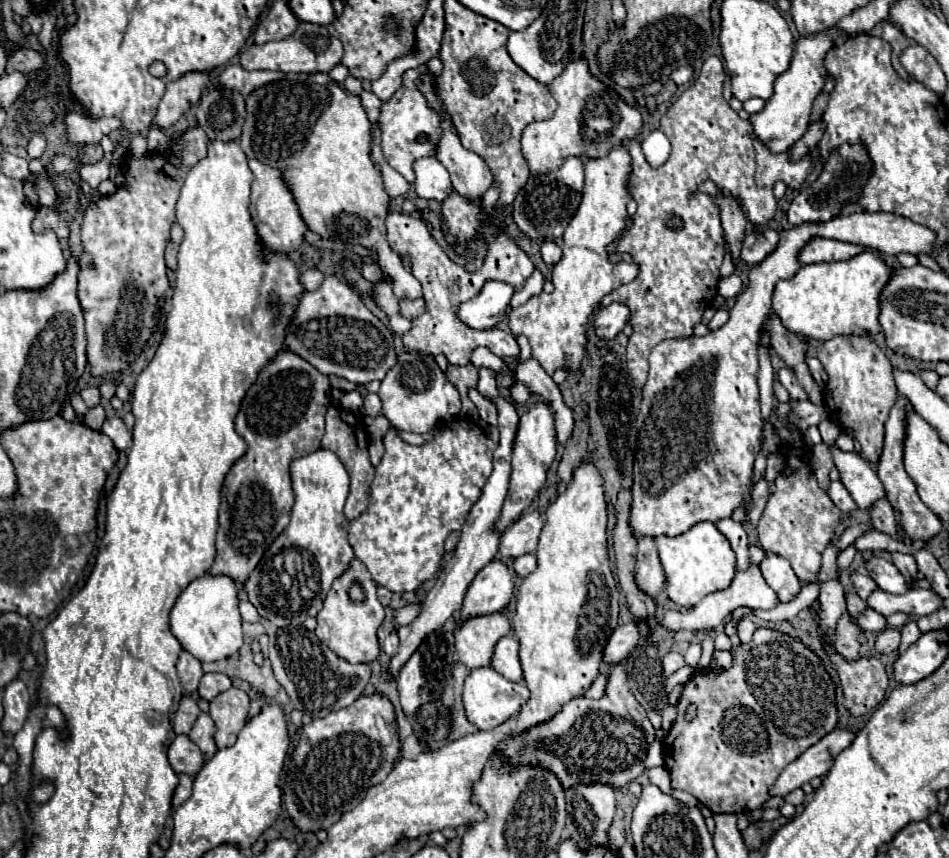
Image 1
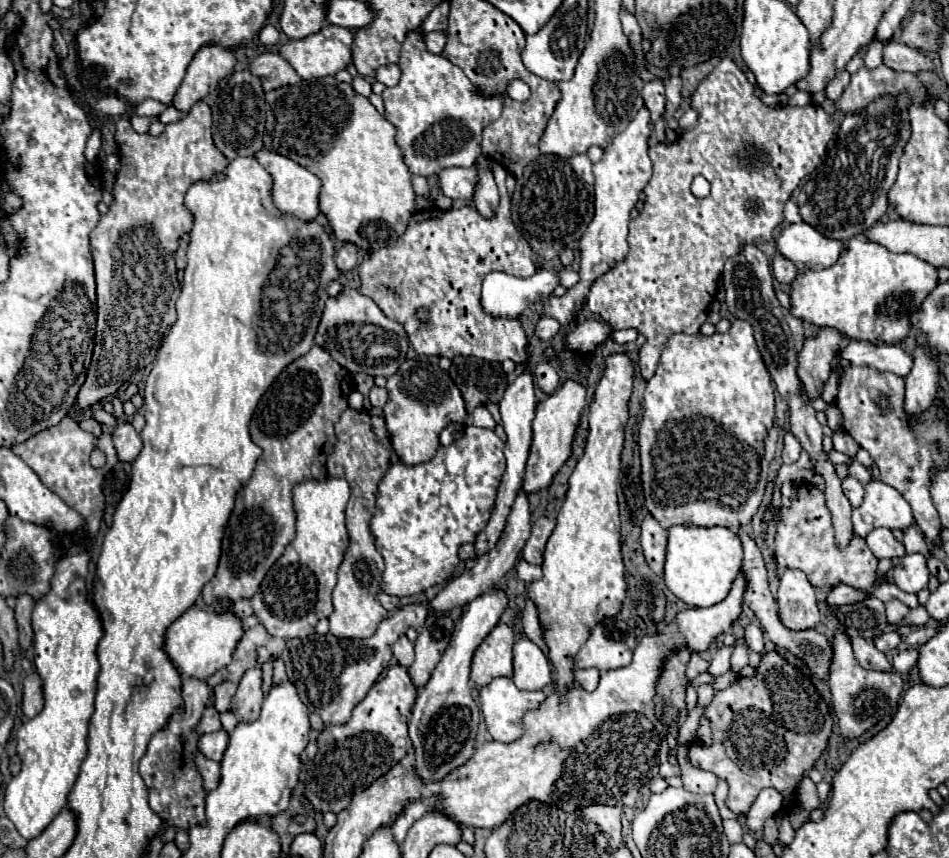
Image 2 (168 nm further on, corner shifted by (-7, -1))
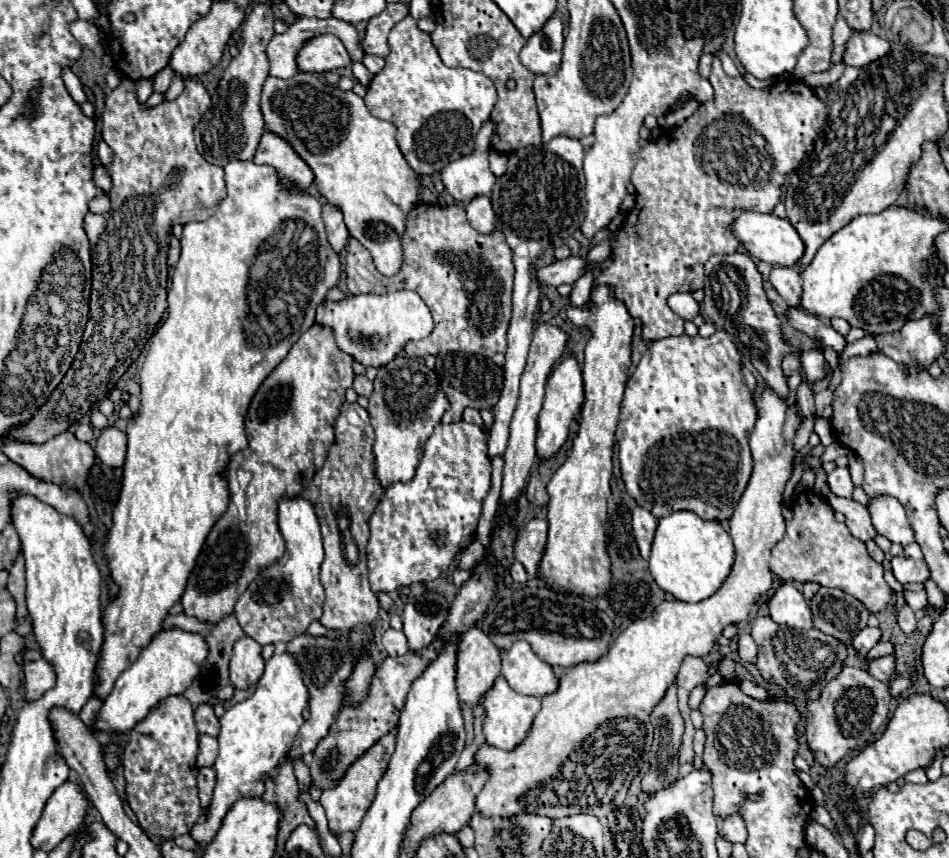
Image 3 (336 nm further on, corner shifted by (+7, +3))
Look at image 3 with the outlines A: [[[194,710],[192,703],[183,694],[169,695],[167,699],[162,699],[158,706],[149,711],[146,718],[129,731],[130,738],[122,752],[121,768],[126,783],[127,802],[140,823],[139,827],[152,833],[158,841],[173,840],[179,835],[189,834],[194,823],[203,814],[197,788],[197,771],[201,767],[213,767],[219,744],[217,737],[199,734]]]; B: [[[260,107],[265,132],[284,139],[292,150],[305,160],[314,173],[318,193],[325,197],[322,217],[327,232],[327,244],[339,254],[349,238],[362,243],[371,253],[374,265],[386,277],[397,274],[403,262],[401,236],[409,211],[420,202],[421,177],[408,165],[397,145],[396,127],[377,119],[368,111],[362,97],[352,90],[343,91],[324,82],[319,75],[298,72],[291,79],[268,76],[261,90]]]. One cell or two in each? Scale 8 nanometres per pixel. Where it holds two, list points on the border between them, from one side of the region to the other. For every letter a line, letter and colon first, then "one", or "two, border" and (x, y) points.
A: two, border (199, 734), (196, 754), (196, 764), (199, 767)
B: two, border (326, 202), (330, 203), (341, 213), (349, 237)

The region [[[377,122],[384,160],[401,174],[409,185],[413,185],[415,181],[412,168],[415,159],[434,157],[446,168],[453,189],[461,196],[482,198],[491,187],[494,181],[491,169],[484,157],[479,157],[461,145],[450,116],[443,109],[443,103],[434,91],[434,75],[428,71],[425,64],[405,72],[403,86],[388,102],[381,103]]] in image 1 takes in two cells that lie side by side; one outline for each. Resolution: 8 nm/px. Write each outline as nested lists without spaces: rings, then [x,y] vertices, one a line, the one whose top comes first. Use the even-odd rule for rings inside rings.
[[[425,64],[405,72],[403,86],[388,102],[381,103],[379,118],[377,118],[384,160],[401,174],[409,185],[413,185],[415,181],[413,162],[422,157],[434,157],[436,142],[440,137],[440,116],[428,106],[427,100],[417,88],[417,79],[425,72],[428,72]]]
[[[430,71],[420,74],[420,77],[417,79],[417,88],[419,93],[423,94],[423,97],[427,100],[428,106],[440,116],[440,137],[436,142],[434,158],[437,158],[438,162],[446,168],[455,191],[467,198],[482,198],[494,181],[491,169],[487,166],[484,157],[479,157],[478,154],[467,150],[461,145],[449,114],[443,109],[443,103],[436,96],[434,91],[434,75]]]

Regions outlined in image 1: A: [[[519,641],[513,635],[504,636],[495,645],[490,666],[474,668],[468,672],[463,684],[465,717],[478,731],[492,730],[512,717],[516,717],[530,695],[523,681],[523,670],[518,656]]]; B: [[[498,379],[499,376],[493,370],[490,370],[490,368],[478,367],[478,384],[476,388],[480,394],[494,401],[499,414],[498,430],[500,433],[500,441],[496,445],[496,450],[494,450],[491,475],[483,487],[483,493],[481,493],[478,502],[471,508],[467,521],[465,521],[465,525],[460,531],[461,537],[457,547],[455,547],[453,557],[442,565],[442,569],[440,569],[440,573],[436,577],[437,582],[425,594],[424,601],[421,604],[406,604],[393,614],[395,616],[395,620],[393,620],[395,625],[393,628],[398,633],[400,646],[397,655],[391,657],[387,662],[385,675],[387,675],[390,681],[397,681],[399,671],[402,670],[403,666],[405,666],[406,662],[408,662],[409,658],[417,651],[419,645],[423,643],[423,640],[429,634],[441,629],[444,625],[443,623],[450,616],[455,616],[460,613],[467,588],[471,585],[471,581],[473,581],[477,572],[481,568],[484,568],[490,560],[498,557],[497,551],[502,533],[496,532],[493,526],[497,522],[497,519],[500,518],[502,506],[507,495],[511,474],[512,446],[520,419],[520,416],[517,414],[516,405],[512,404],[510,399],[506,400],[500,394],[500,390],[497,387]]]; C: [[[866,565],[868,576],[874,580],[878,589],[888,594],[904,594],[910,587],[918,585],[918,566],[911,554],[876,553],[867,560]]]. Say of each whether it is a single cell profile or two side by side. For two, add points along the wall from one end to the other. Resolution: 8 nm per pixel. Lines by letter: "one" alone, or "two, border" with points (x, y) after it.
A: two, border (489, 667), (492, 667), (513, 681), (522, 681)
B: two, border (421, 604), (418, 613), (411, 621), (395, 628)
C: two, border (889, 554), (889, 559), (910, 586)

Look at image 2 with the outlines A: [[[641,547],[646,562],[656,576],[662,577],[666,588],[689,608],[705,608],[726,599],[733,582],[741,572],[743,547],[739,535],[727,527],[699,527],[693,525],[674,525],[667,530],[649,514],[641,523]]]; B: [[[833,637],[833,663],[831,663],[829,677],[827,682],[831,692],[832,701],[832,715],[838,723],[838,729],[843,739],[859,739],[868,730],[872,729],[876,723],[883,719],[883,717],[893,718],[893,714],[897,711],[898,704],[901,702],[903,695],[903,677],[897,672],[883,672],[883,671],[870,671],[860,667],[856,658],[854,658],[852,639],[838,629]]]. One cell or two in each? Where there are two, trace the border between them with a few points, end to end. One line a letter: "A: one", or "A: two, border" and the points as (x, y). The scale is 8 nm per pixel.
A: two, border (667, 530), (665, 553), (662, 576)
B: one

